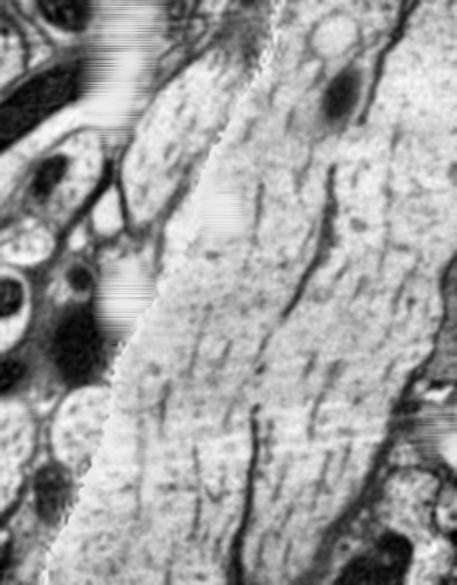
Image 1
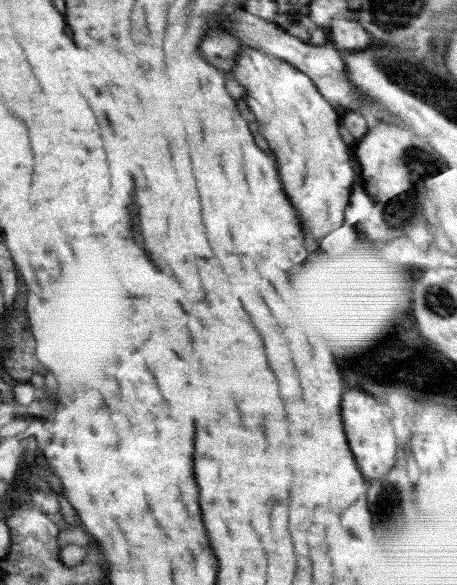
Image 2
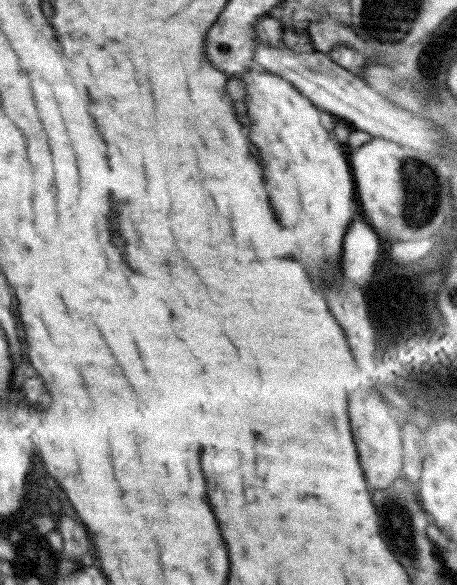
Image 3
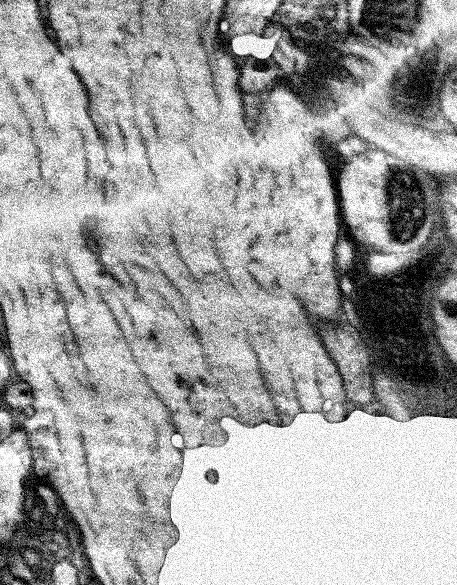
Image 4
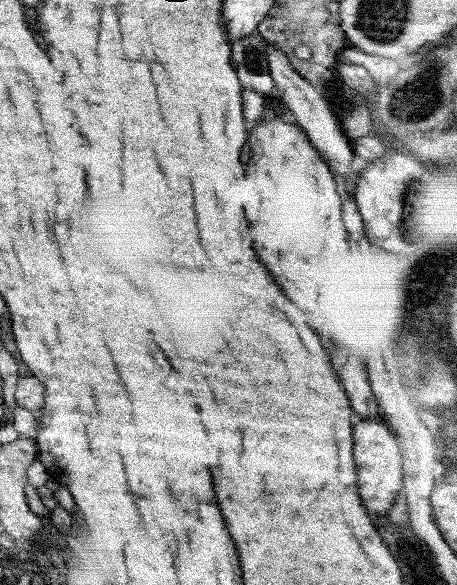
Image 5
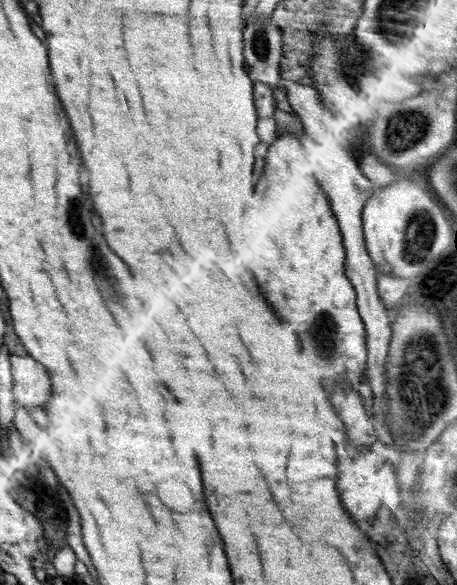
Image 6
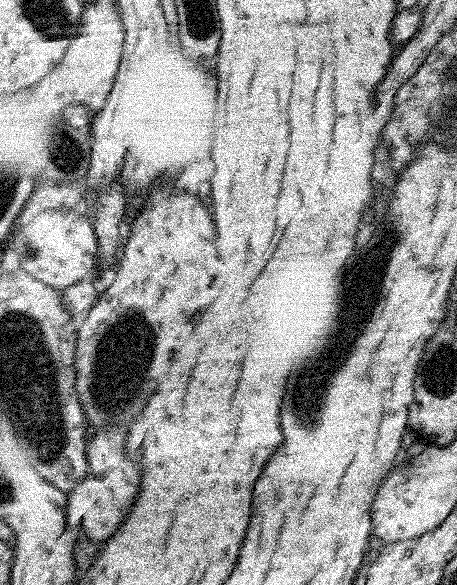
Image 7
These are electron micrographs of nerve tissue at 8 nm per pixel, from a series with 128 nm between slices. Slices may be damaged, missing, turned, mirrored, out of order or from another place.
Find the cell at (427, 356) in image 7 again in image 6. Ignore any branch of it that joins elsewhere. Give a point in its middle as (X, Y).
(30, 387)

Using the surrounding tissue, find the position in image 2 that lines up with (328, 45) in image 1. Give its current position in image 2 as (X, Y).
(144, 45)

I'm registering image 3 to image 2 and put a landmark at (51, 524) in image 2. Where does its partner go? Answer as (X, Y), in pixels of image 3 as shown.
(57, 518)

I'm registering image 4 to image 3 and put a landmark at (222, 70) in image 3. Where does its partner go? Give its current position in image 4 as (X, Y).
(224, 67)

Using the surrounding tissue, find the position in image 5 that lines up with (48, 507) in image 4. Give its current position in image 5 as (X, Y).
(57, 503)

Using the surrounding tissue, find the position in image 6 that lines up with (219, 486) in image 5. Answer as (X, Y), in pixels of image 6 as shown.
(208, 481)

